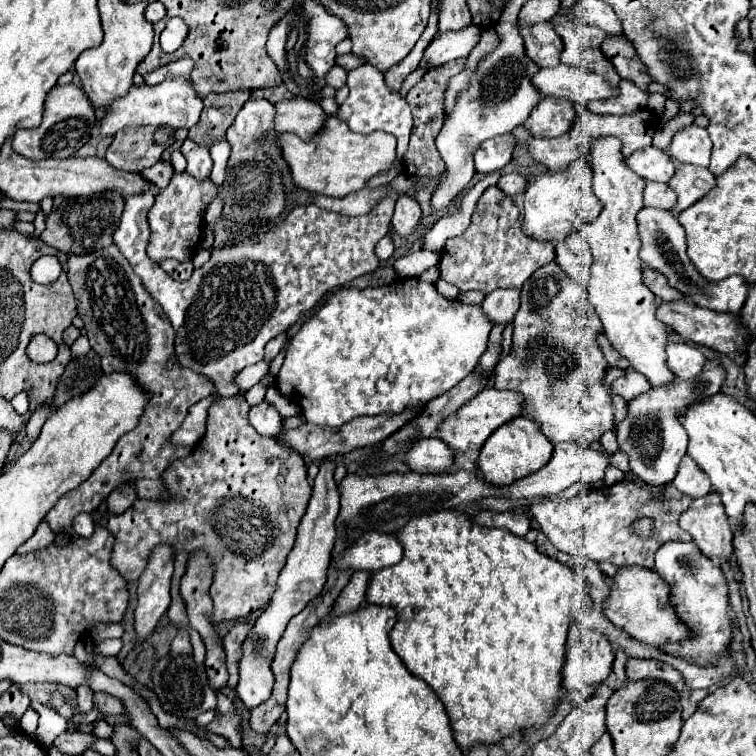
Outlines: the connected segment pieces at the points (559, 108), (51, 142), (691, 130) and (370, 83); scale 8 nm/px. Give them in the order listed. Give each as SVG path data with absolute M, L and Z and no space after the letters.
M543 98L531 112L531 116L525 120L525 126L533 130L535 136L555 138L565 134L575 120L575 104L565 98Z
M73 82L65 86L55 86L47 94L43 122L37 128L17 130L13 136L13 150L31 160L43 160L49 156L69 158L77 148L81 148L81 144L85 144L91 138L93 126L95 126L95 110L89 104L85 92Z
M691 124L673 136L667 152L679 162L695 164L695 166L709 166L709 158L711 158L709 134L705 128Z
M363 64L355 70L349 70L347 74L347 86L351 90L349 98L339 106L337 110L337 118L347 120L347 126L353 132L361 132L361 134L371 134L375 130L383 130L389 132L397 138L397 158L401 160L407 146L409 146L409 136L411 136L411 128L413 128L413 118L411 118L411 108L407 104L407 100L391 90L385 82L385 74L381 70L377 70L371 64Z

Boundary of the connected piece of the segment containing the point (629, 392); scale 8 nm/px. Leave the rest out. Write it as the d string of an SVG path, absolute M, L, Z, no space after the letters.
M627 368L625 374L613 382L613 390L615 390L615 394L623 396L629 402L629 400L645 394L649 390L649 382L637 370Z

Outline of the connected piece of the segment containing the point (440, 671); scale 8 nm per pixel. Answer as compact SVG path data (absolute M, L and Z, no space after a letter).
M441 510L429 516L417 516L411 518L405 528L397 532L405 556L401 564L395 564L393 568L383 568L381 572L375 572L371 578L371 584L367 588L367 602L379 604L379 606L391 606L399 612L399 620L395 628L391 630L391 642L397 656L403 660L407 670L415 674L417 678L425 680L439 700L445 706L445 712L449 716L451 728L455 732L455 740L461 746L463 752L471 750L475 744L501 744L503 738L513 736L515 732L525 732L531 728L541 728L557 710L561 688L563 688L563 664L565 664L565 644L567 644L567 630L569 630L569 608L571 608L571 586L573 586L573 574L567 566L559 564L557 560L551 560L537 552L535 544L525 542L523 538L517 538L515 534L509 534L507 530L495 530L495 528L481 528L471 522L469 516L455 512L455 510Z

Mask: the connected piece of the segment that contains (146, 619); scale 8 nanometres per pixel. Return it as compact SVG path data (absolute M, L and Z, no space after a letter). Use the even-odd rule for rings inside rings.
M159 546L155 548L145 574L141 576L137 596L139 604L135 610L135 638L137 642L145 642L157 628L159 618L167 612L171 604L169 584L173 576L173 554L171 548Z

